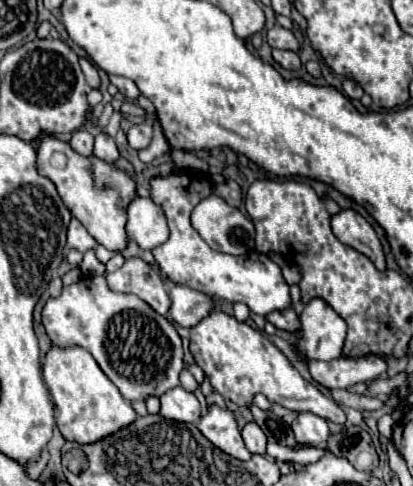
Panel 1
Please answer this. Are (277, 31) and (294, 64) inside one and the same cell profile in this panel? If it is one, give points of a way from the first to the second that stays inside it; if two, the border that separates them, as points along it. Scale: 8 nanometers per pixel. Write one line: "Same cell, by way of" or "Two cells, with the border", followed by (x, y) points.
Two cells, with the border (273, 49), (293, 50), (294, 52), (299, 52)

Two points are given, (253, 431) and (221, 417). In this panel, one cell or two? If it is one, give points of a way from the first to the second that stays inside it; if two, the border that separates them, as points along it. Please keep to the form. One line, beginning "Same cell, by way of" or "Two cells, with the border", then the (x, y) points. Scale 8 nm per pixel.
Two cells, with the border (241, 429), (241, 435), (244, 439), (246, 448), (248, 449), (248, 452), (250, 452), (250, 454), (253, 455)

